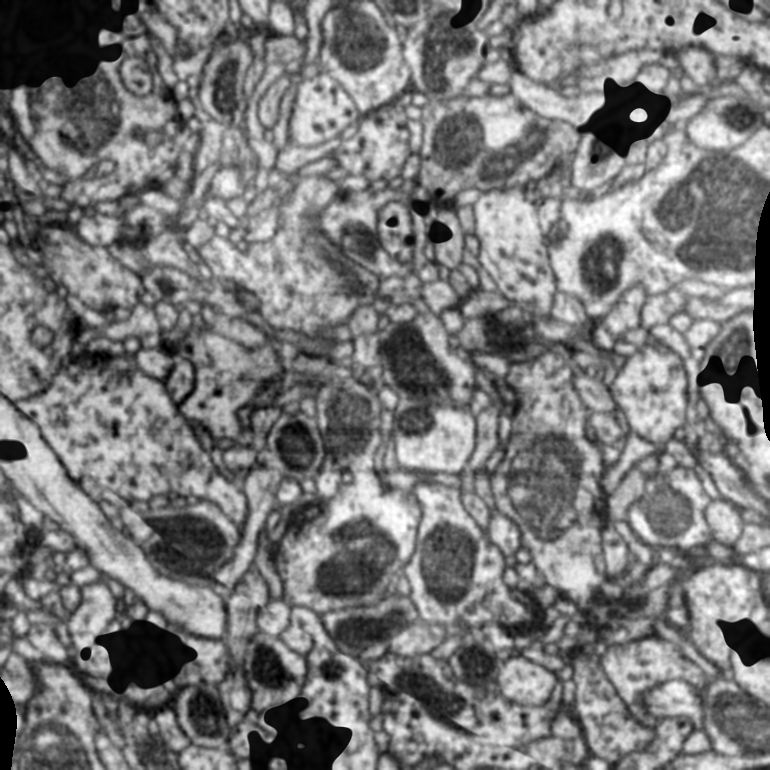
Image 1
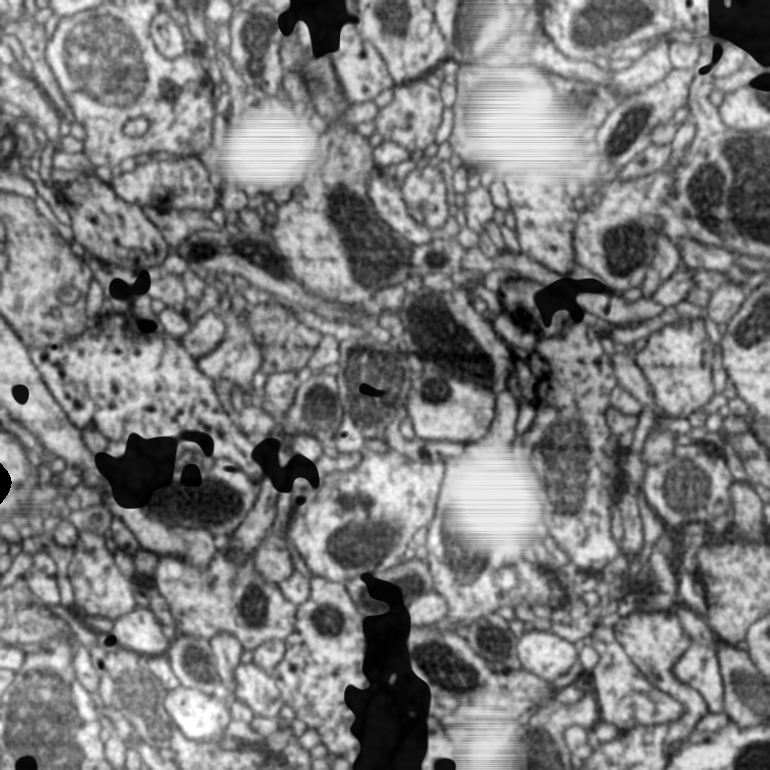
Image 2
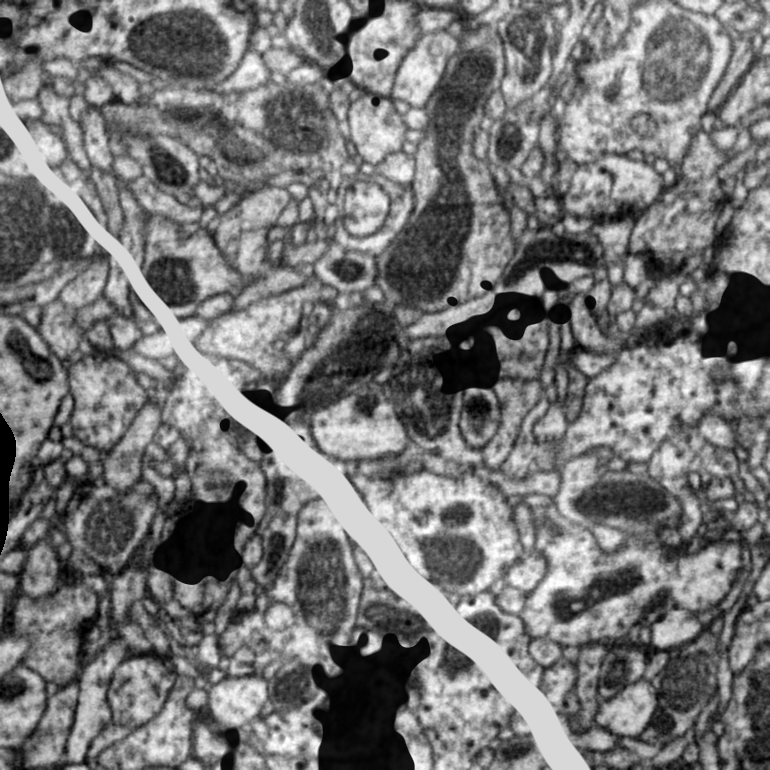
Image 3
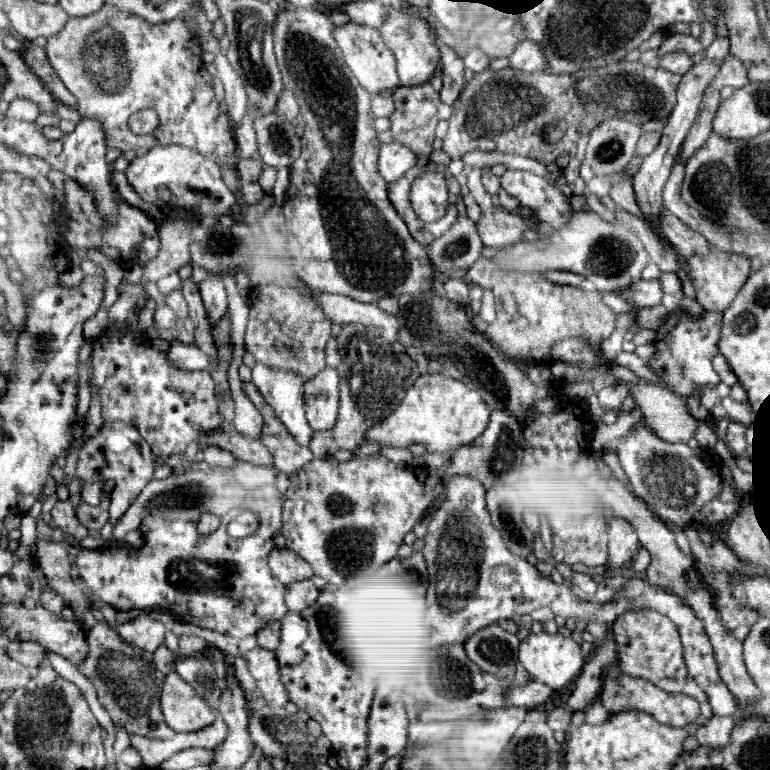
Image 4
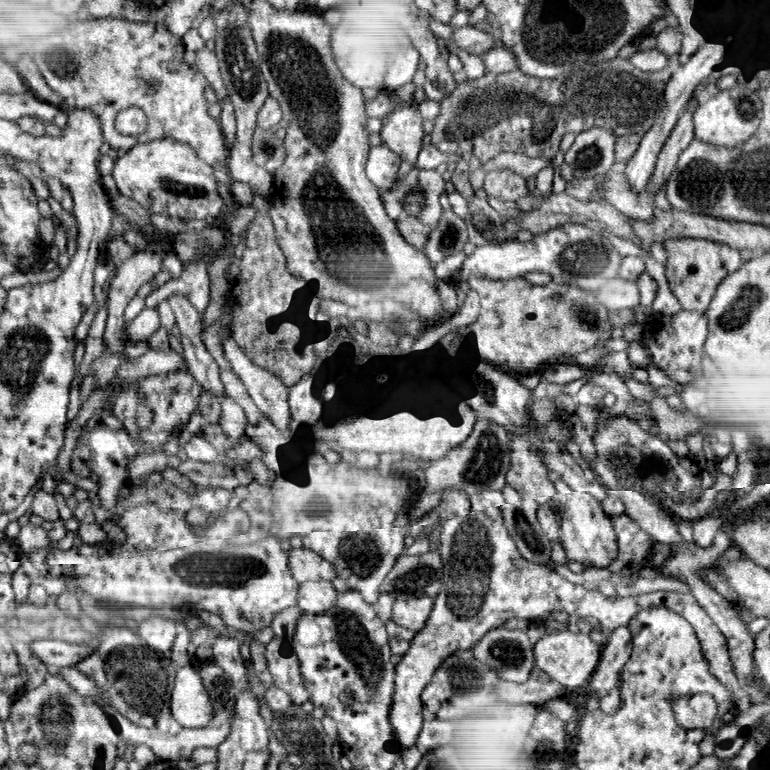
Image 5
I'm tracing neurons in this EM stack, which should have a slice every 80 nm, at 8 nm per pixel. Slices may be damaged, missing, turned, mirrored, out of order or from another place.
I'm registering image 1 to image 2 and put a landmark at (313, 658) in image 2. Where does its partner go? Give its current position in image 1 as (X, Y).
(321, 709)

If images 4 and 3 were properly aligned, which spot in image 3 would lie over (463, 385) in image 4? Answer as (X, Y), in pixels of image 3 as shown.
(337, 402)

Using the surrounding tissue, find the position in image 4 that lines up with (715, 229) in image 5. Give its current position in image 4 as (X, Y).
(729, 228)

